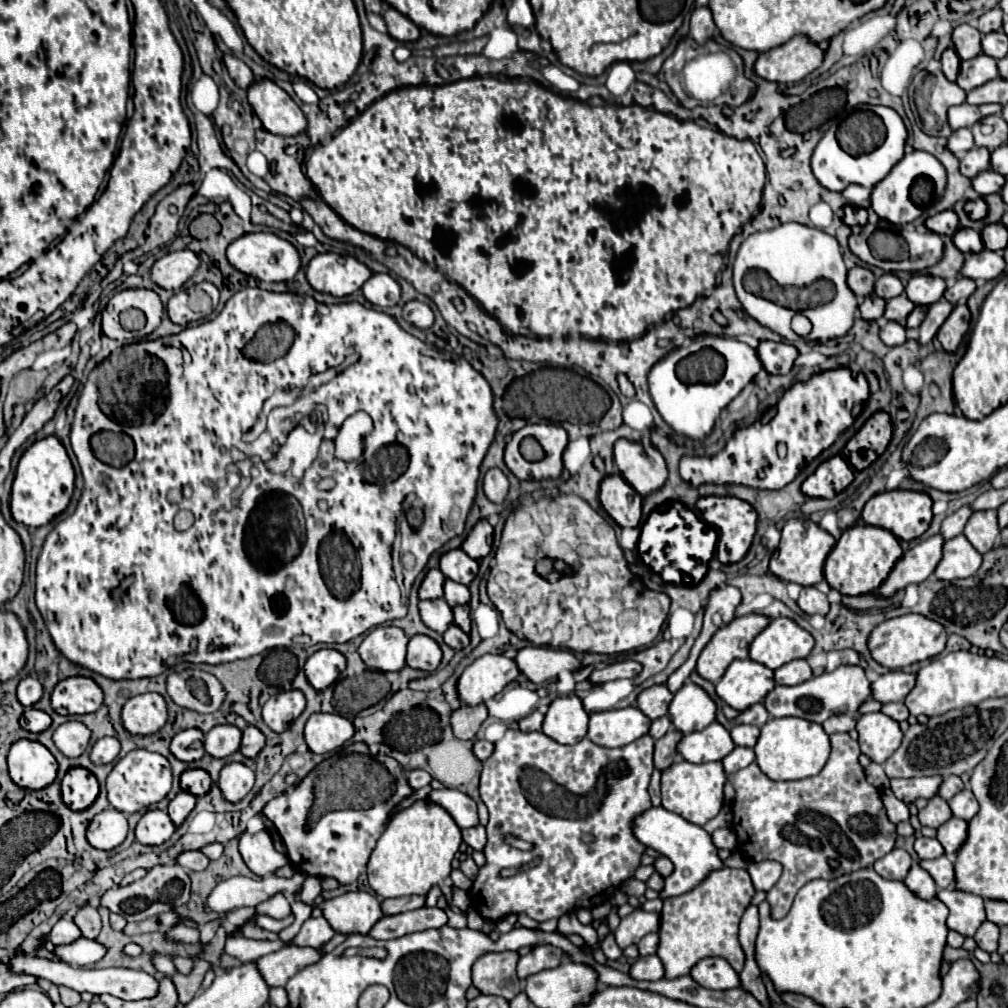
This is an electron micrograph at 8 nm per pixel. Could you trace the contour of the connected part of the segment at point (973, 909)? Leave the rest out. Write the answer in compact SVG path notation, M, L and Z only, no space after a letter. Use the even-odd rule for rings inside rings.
M946 888L938 892L938 898L950 910L950 916L946 920L948 928L960 932L962 936L974 936L980 924L986 920L984 898L976 894L970 894L958 888Z

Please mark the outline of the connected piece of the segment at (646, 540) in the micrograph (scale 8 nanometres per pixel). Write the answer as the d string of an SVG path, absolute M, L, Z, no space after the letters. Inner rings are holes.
M674 506L666 513L654 510L641 527L637 554L651 571L660 573L664 582L680 585L686 574L694 578L696 585L708 572L709 562L716 552L718 534L714 528L697 517L695 512L692 511L692 523L686 522L680 513Z

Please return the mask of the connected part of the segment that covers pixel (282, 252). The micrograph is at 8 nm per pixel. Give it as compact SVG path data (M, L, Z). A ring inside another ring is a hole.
M270 232L244 234L244 236L236 238L228 246L228 262L242 274L248 274L248 276L254 276L254 278L266 280L266 282L288 282L300 270L300 254L294 248L294 244L290 244Z

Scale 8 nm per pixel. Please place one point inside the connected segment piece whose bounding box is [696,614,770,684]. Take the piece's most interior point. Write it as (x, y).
(732, 641)

